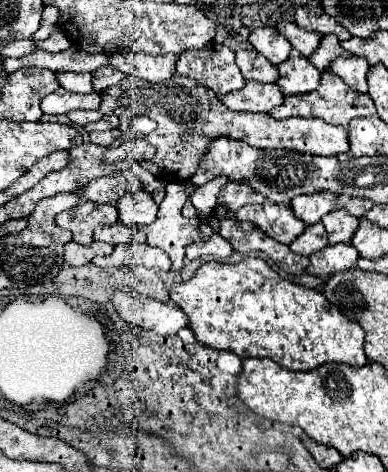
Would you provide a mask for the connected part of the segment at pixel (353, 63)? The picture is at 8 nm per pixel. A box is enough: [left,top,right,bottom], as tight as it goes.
[330,56,370,92]

